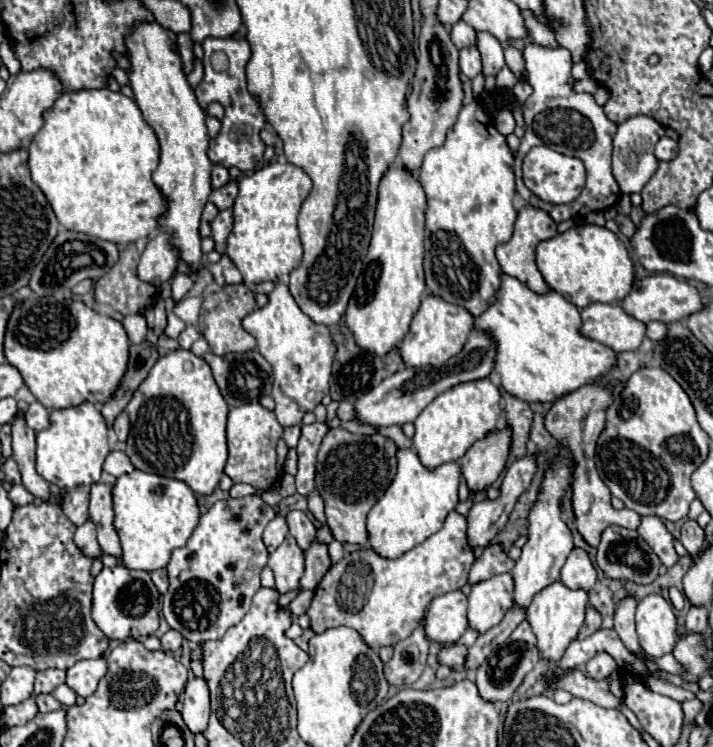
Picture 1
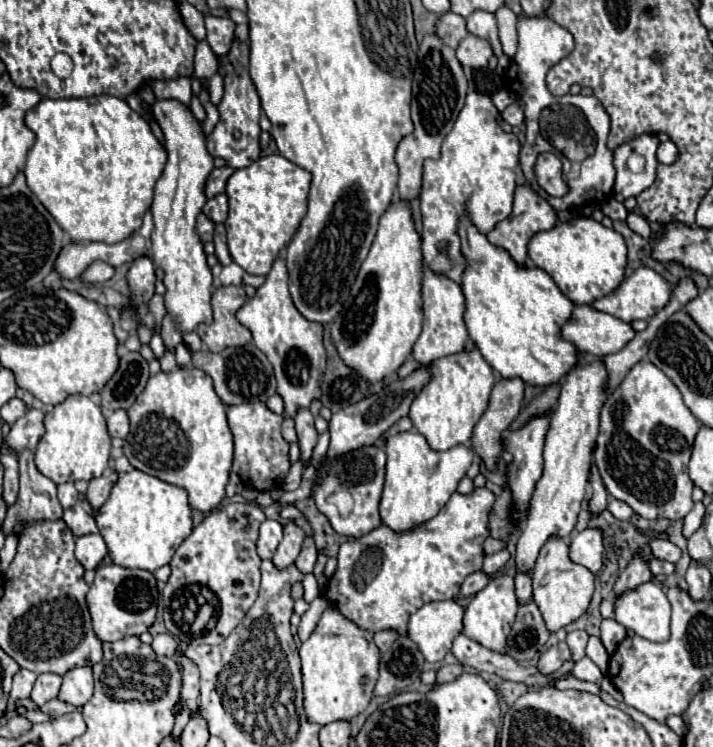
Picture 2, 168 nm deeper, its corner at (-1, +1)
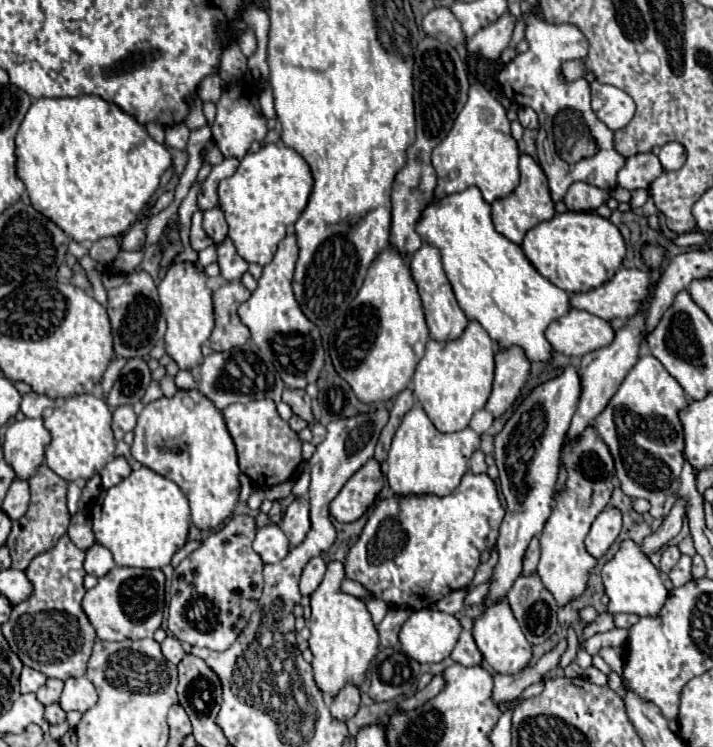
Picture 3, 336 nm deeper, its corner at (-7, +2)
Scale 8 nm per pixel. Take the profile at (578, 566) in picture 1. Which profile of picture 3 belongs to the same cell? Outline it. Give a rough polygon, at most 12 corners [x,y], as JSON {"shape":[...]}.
{"shape":[[602,510],[586,536],[586,548],[600,558],[618,538],[622,514]]}

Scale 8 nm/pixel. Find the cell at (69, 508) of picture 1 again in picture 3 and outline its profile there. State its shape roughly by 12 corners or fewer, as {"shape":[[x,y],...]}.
{"shape":[[84,512],[72,516],[68,536],[86,552],[96,544]]}

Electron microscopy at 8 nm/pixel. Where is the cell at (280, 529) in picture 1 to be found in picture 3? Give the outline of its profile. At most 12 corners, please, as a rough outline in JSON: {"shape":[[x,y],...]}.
{"shape":[[278,526],[256,532],[252,548],[264,564],[288,554],[288,538]]}

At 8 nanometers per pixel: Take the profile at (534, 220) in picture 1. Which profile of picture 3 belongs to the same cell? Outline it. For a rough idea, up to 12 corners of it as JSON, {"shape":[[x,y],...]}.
{"shape":[[520,154],[520,184],[492,202],[496,230],[514,244],[554,216],[546,174]]}

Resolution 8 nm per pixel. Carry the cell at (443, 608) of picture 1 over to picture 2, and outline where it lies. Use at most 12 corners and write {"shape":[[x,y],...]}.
{"shape":[[430,601],[410,617],[408,637],[440,661],[462,633],[464,609]]}

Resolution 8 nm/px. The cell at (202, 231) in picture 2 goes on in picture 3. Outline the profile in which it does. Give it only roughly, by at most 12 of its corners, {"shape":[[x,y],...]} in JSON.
{"shape":[[194,212],[190,246],[200,252],[212,244],[202,228],[202,212]]}

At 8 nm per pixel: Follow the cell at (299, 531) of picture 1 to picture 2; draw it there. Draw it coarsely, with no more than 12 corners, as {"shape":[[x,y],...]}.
{"shape":[[308,535],[294,565],[302,573],[312,571],[318,551]]}

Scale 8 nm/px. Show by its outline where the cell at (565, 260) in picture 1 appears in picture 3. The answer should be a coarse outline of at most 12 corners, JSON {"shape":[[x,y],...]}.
{"shape":[[596,212],[530,228],[528,262],[572,294],[612,278],[626,254]]}

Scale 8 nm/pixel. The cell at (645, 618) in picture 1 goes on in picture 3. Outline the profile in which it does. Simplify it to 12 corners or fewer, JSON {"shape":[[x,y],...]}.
{"shape":[[620,542],[600,578],[608,612],[658,614],[668,590],[642,546]]}

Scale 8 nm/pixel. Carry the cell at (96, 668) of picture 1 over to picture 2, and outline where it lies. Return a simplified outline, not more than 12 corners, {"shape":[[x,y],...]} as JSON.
{"shape":[[92,667],[64,673],[60,699],[82,707],[92,699]]}

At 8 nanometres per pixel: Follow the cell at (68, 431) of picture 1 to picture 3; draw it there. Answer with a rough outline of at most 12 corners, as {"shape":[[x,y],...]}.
{"shape":[[92,394],[66,398],[44,426],[46,464],[72,482],[114,458],[112,414]]}

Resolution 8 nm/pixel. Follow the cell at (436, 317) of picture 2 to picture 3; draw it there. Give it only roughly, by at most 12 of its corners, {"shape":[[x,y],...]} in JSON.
{"shape":[[424,244],[410,272],[430,338],[448,342],[468,326],[440,250]]}

